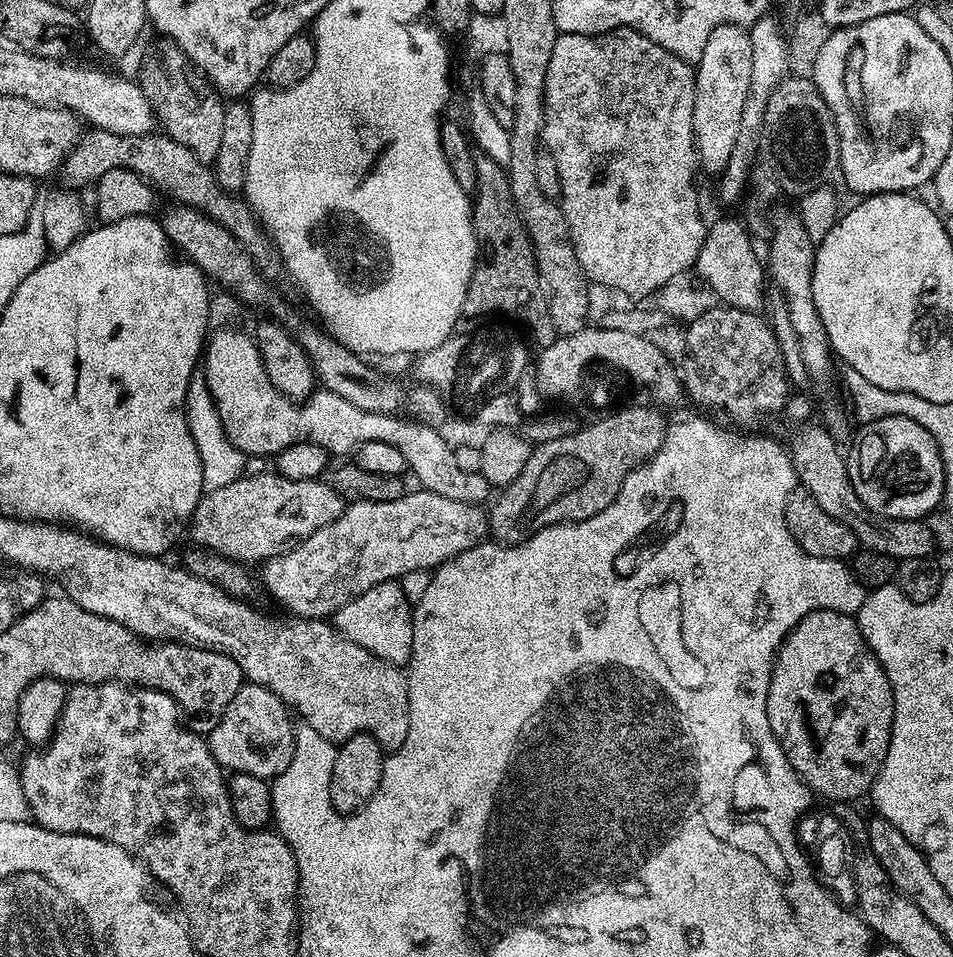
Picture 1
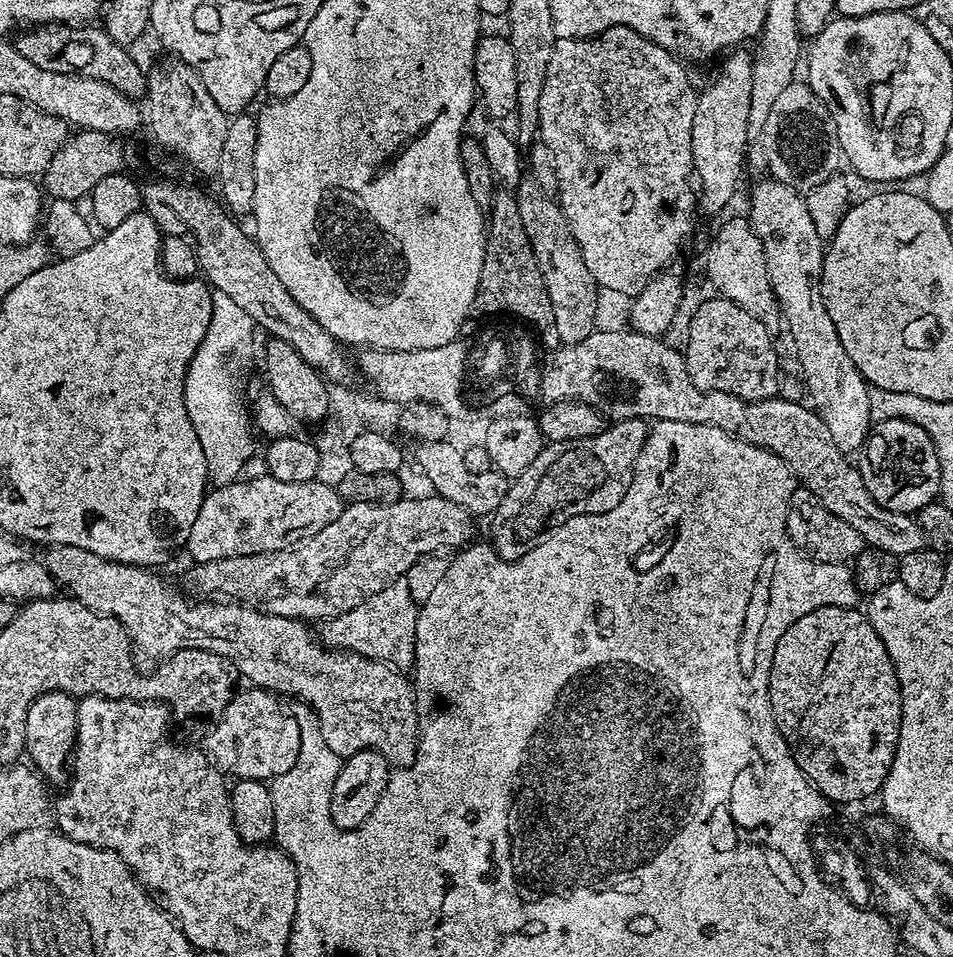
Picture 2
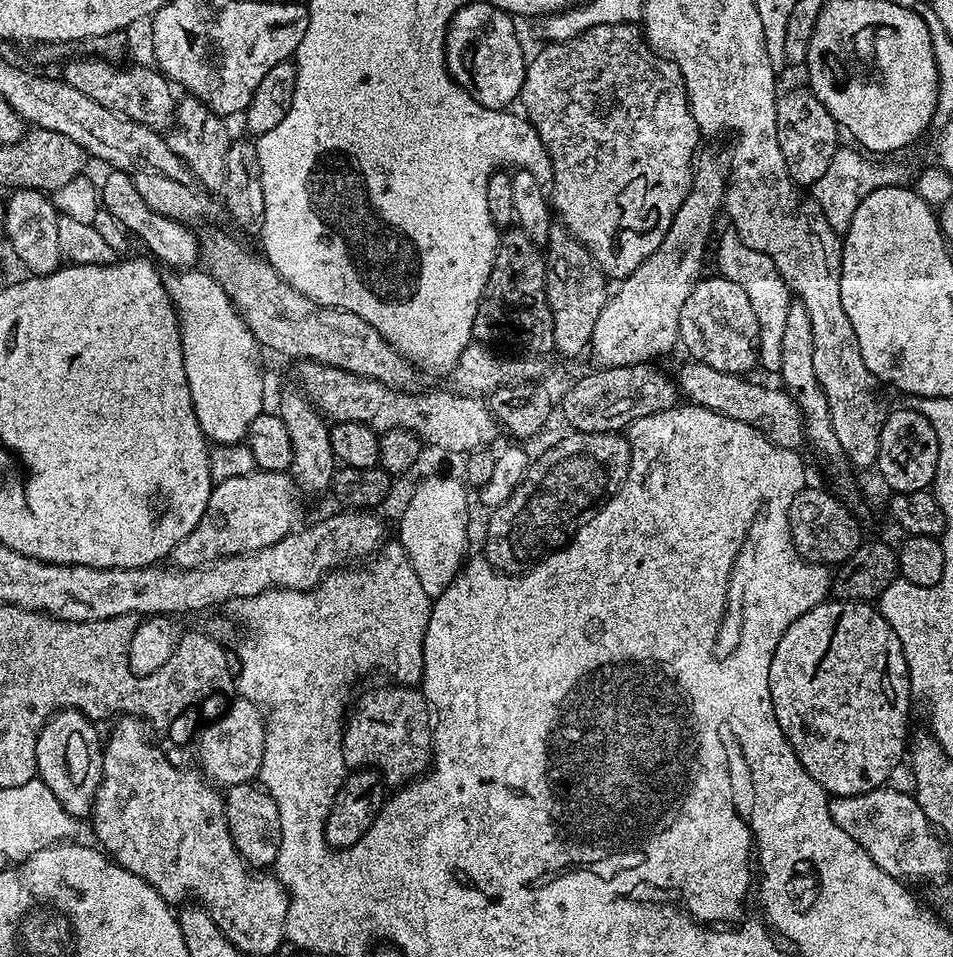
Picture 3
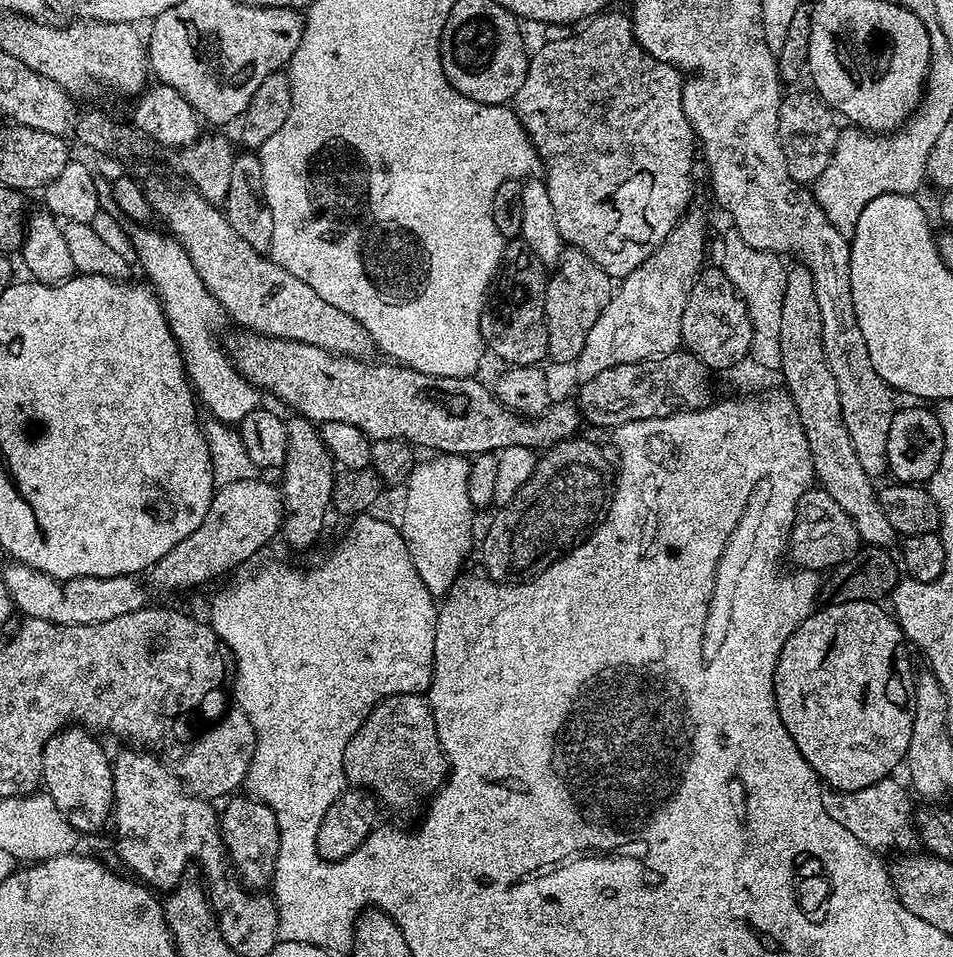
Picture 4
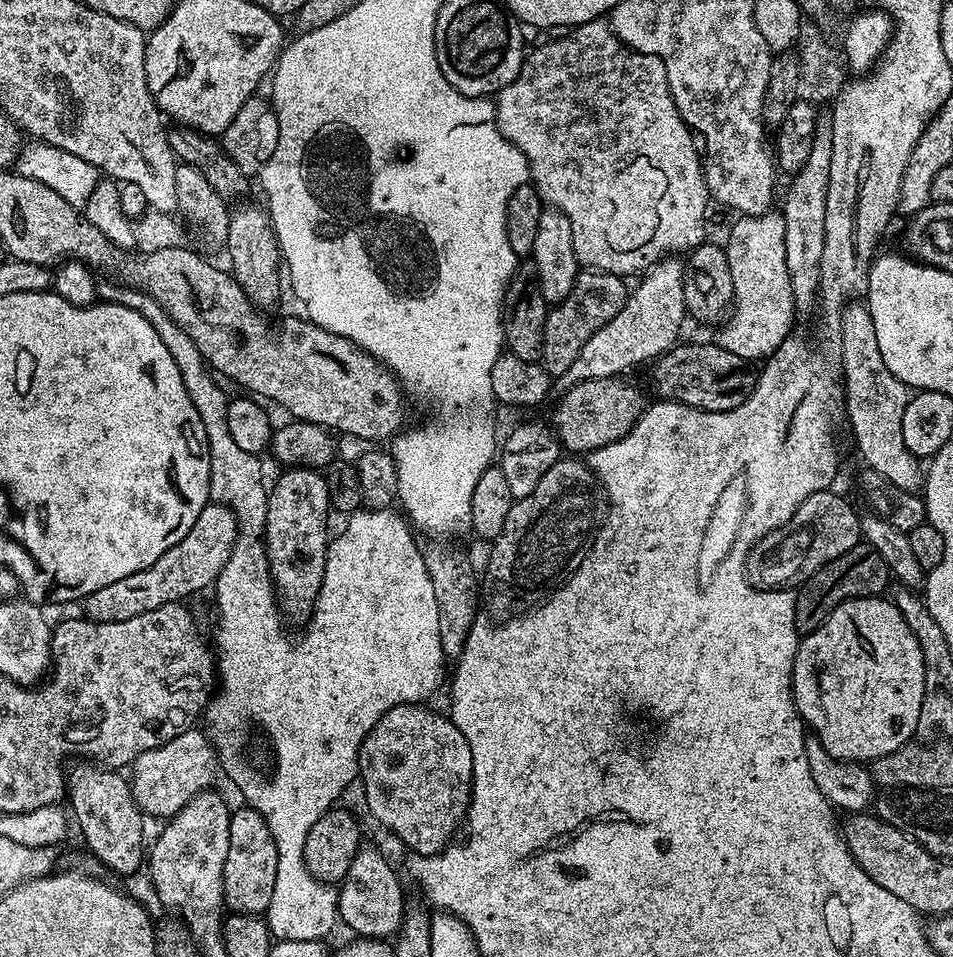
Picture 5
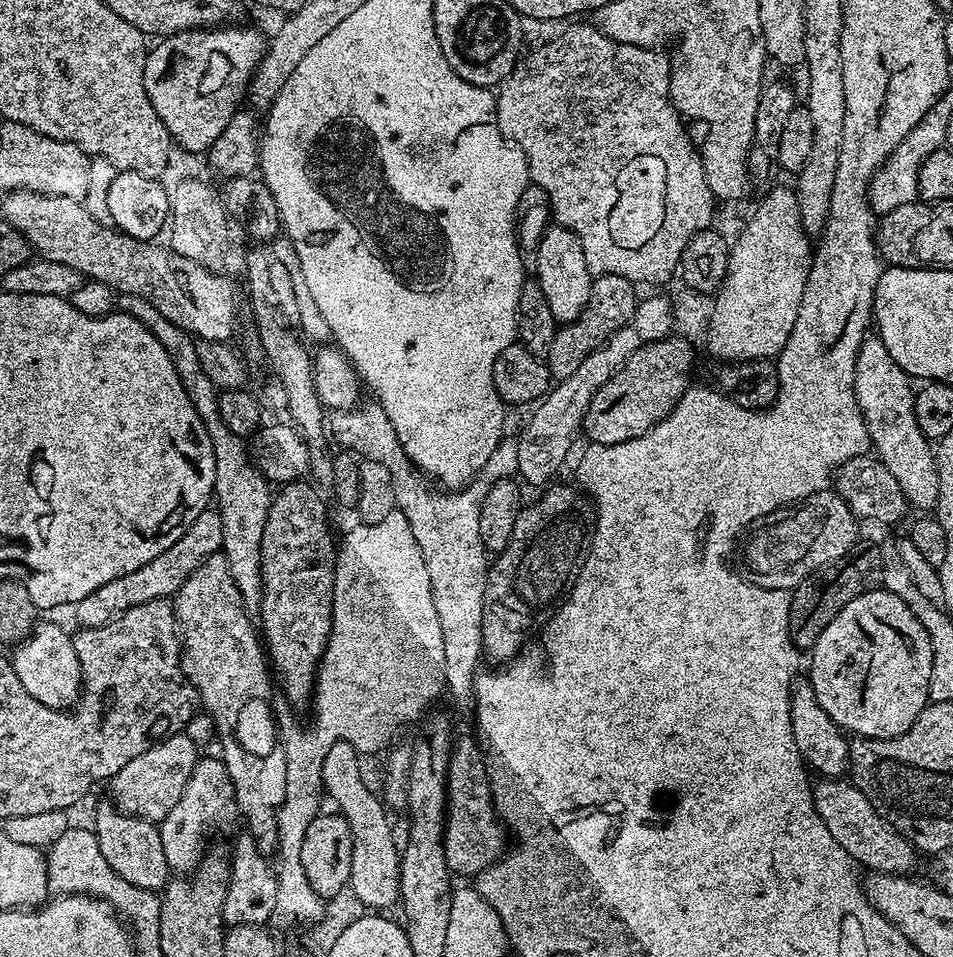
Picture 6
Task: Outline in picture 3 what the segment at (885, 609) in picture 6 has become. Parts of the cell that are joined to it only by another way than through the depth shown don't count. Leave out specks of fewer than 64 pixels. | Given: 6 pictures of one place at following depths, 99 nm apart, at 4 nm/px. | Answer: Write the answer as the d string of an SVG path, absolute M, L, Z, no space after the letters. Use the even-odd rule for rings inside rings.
M829 599L827 602L811 608L802 618L798 618L782 634L778 646L774 650L774 658L770 658L770 698L772 709L778 718L778 726L782 726L782 734L790 742L798 762L822 786L829 797L864 795L876 788L885 787L892 780L892 772L906 755L904 743L908 740L908 707L914 704L910 669L906 666L906 658L894 630L886 622L886 618L871 603L859 600Z

